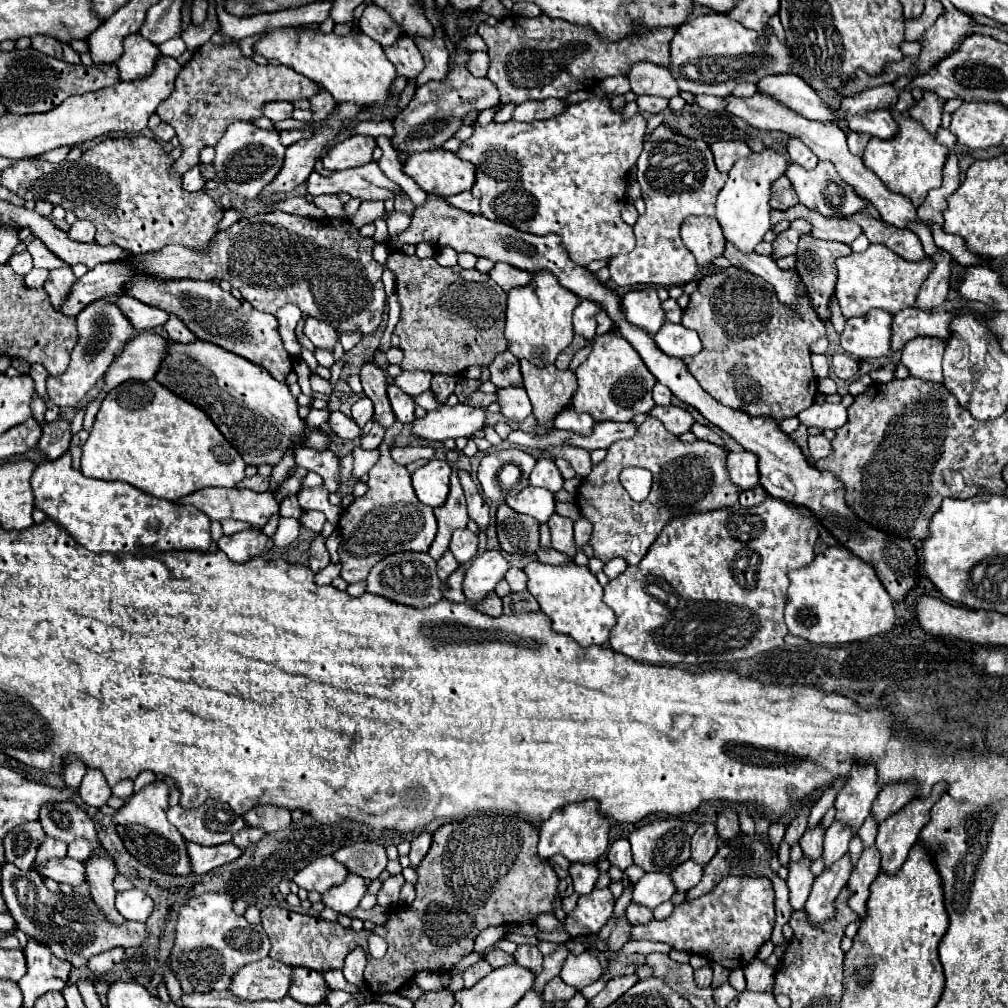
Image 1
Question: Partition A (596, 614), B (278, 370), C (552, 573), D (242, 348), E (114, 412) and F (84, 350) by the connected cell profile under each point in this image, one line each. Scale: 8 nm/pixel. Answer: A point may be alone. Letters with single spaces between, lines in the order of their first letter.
A C
B D
E
F

